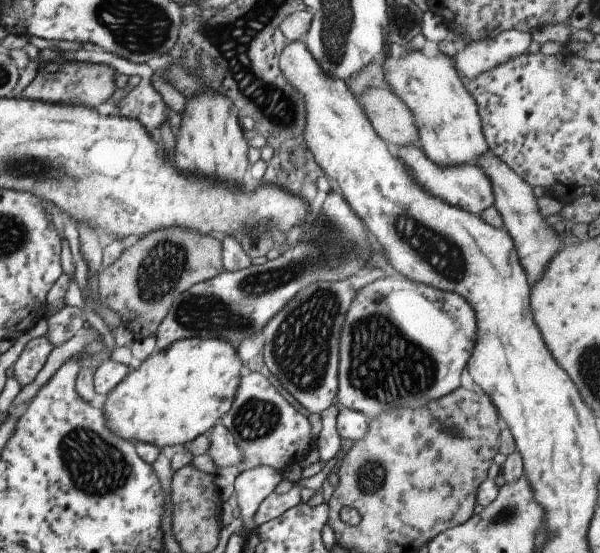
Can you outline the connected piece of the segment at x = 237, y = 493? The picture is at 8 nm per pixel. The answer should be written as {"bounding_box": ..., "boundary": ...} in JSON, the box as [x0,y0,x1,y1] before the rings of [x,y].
{"bounding_box":[232,466,281,532],"boundary":[[[257,466],[239,473],[234,482],[232,502],[241,510],[241,520],[245,532],[255,528],[255,514],[259,504],[273,492],[275,486],[281,482],[281,474],[269,466]]]}

